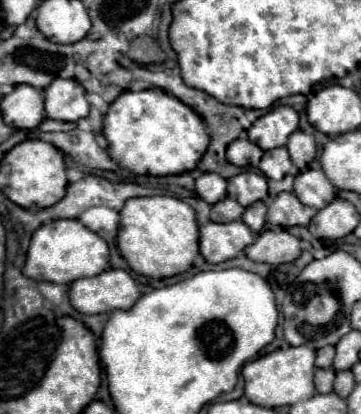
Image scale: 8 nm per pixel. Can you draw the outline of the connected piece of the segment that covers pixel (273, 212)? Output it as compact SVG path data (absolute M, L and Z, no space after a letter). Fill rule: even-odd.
M281 192L267 210L267 222L289 228L289 226L307 226L315 216L315 208L305 206L291 192Z

